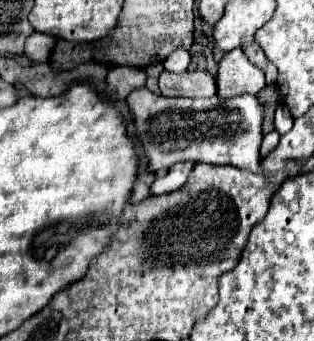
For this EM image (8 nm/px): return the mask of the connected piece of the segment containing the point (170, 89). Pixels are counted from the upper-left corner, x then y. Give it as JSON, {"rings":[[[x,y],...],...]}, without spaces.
{"rings":[[[186,70],[180,74],[162,72],[160,74],[160,94],[162,96],[184,96],[184,98],[206,98],[216,94],[216,78],[204,70]]]}

